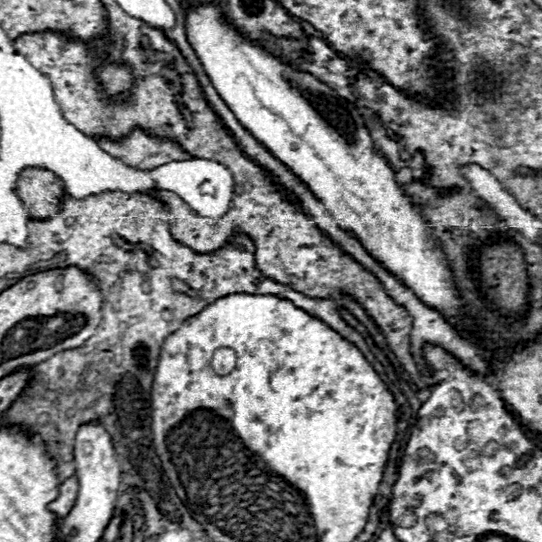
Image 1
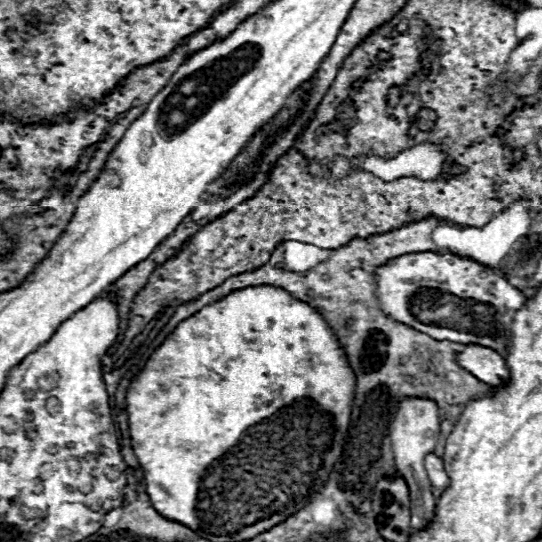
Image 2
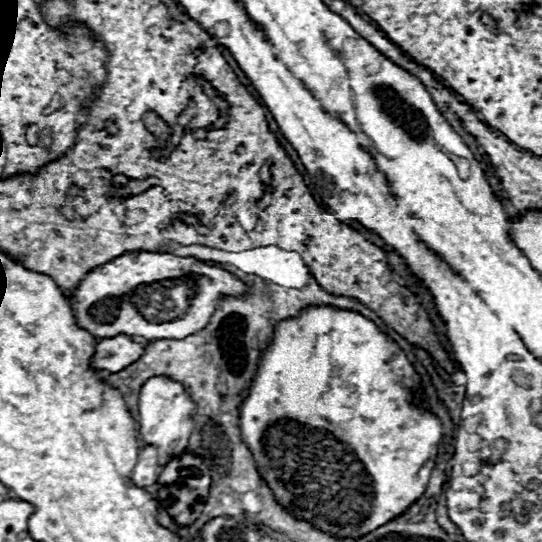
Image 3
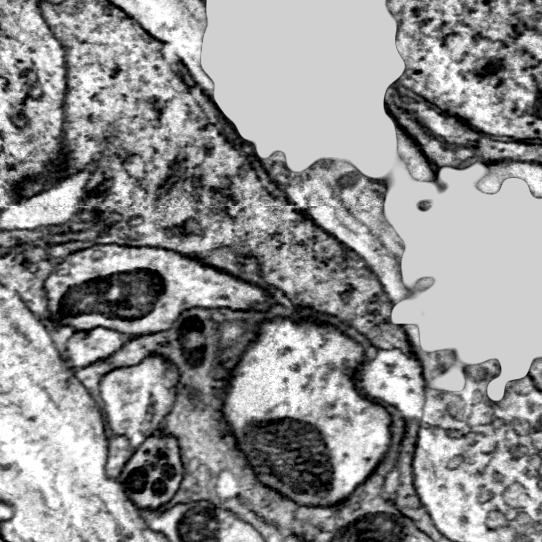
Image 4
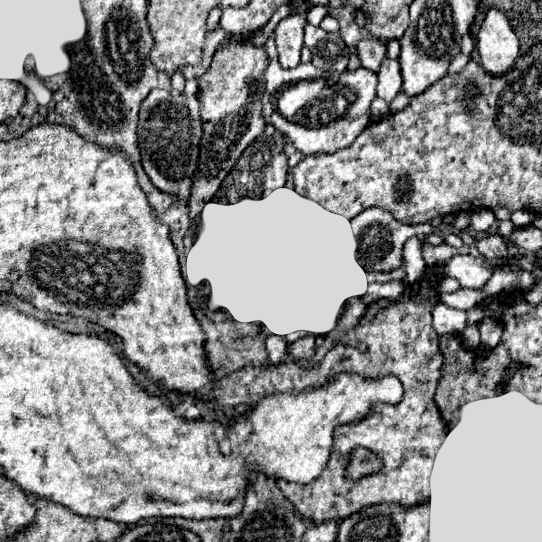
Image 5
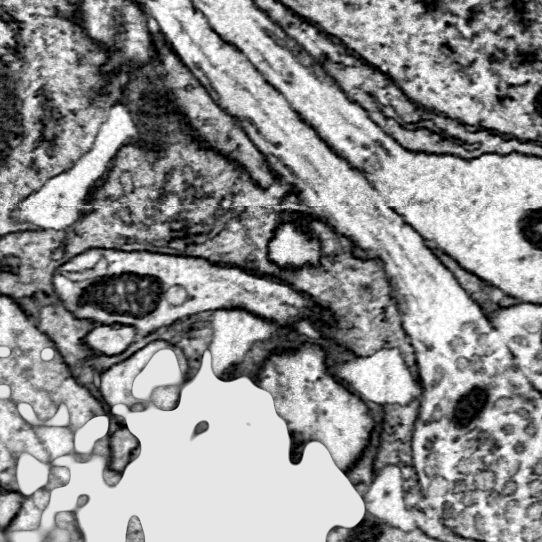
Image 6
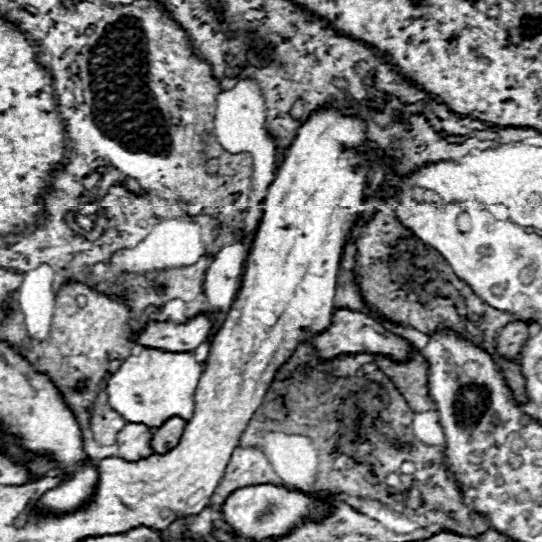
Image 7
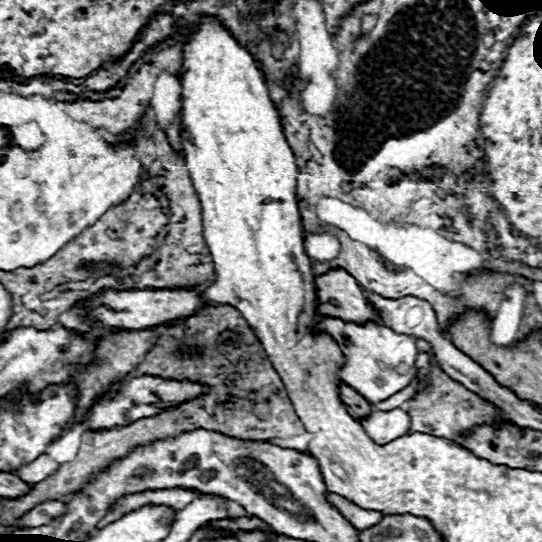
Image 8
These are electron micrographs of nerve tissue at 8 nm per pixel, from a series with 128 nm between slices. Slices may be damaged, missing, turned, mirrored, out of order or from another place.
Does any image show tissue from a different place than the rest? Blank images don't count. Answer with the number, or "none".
5

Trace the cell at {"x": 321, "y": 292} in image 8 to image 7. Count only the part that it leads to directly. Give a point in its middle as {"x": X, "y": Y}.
{"x": 164, "y": 336}

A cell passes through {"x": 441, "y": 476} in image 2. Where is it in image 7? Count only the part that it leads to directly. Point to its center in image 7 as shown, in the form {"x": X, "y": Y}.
{"x": 134, "y": 442}

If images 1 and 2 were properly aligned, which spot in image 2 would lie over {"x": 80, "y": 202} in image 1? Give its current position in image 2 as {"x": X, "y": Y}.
{"x": 439, "y": 192}

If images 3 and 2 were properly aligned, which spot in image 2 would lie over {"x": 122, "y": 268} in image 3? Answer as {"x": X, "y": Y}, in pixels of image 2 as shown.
{"x": 462, "y": 268}

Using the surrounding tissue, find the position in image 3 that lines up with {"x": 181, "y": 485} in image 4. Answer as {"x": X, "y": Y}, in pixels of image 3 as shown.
{"x": 213, "y": 490}

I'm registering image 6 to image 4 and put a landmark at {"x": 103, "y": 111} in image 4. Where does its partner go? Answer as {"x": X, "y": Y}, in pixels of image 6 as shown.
{"x": 103, "y": 111}

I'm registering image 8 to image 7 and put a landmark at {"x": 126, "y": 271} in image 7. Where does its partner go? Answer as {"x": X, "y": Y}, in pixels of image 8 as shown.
{"x": 424, "y": 250}

